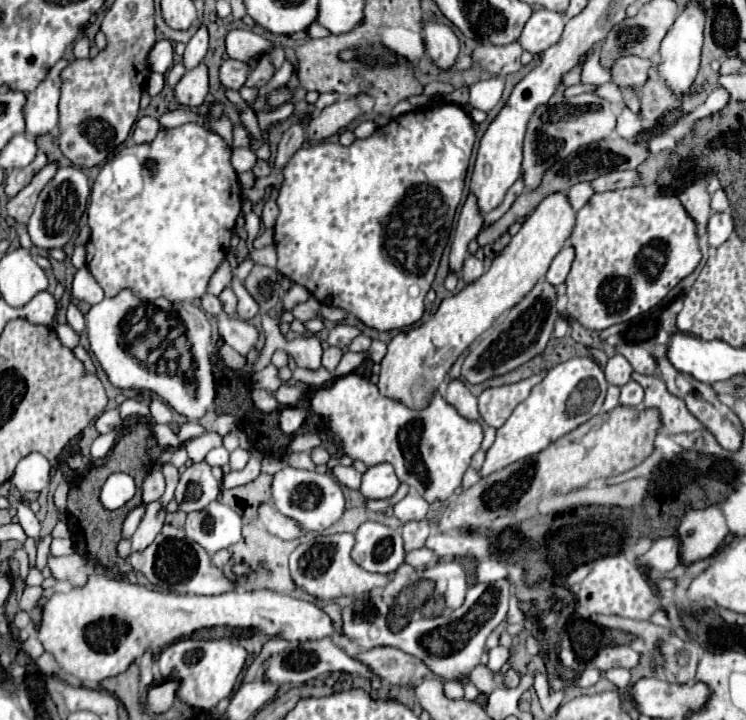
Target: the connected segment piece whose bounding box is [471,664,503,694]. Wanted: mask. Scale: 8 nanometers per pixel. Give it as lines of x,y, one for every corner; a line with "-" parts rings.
483,664
475,668
475,672
471,674
471,680
483,694
489,694
495,686
503,686
503,674
489,674
489,668

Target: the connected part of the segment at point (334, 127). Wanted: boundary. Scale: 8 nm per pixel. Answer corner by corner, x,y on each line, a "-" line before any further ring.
353,98
339,100
311,118
311,122
307,126
307,138
311,142
321,142
321,140
345,130
347,124
359,116
361,116
361,108
357,106
357,102

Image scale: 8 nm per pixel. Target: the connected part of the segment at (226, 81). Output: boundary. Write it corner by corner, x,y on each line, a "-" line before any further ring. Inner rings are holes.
225,60
223,66
221,66
221,72
219,72
219,78
221,78
221,84
223,84
225,88
241,90
243,84
247,82
249,72
251,72
251,66
249,66
247,62

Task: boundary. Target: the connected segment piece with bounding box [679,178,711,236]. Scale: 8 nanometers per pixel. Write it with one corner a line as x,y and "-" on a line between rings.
697,180
691,186
687,186
681,194
679,194
681,204
685,206
685,210
691,214
691,218
697,222
697,232
699,236
707,230
707,220
711,216
711,196
707,194
707,180

